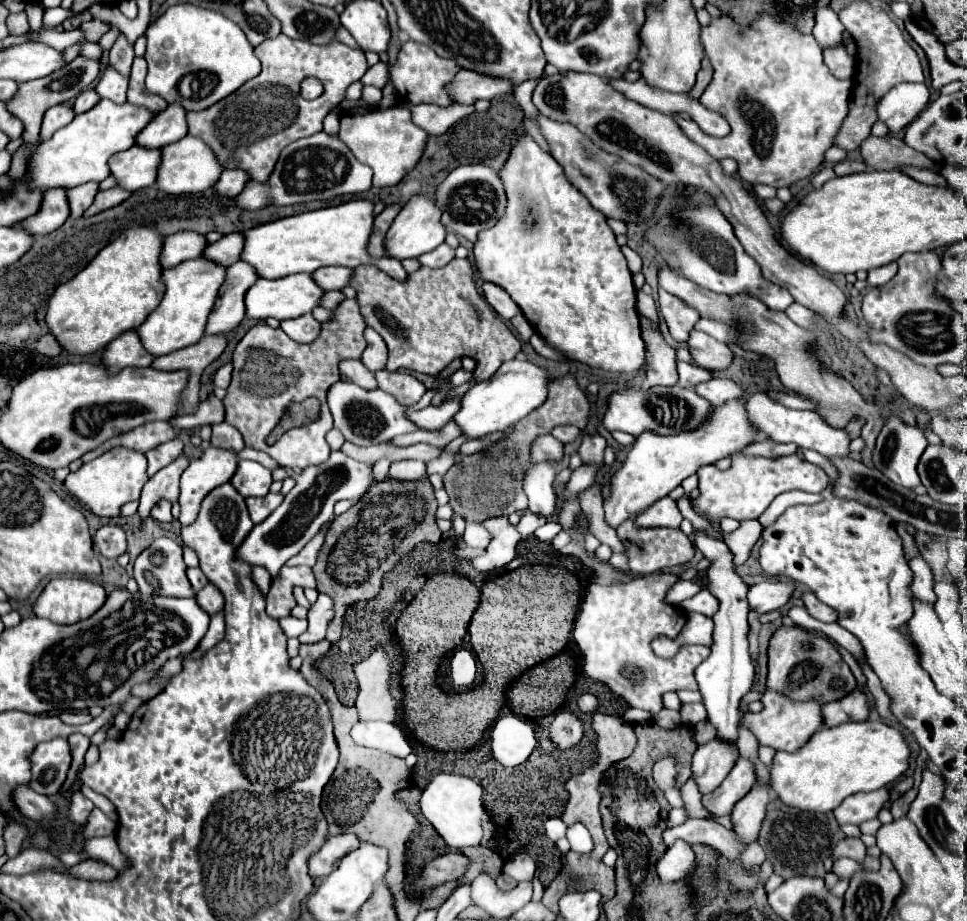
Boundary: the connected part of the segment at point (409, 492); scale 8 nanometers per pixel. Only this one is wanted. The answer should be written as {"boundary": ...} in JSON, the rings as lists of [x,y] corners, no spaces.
{"boundary":[[[426,477],[418,481],[386,479],[376,483],[354,507],[334,517],[318,553],[318,563],[314,565],[318,591],[334,599],[336,615],[326,635],[330,643],[336,643],[342,635],[342,617],[346,609],[358,601],[374,599],[380,591],[384,573],[392,571],[392,567],[422,541],[440,541],[440,529],[436,525],[436,497]]]}

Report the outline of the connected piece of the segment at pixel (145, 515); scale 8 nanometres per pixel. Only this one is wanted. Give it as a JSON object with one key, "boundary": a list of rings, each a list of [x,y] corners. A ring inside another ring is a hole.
{"boundary":[[[178,457],[176,461],[172,461],[170,465],[166,465],[164,469],[160,469],[154,477],[148,479],[148,483],[142,489],[142,497],[140,497],[140,507],[138,507],[138,515],[140,521],[150,519],[152,507],[158,505],[160,499],[166,499],[170,503],[178,501],[178,493],[180,493],[180,475],[188,465],[188,457]]]}

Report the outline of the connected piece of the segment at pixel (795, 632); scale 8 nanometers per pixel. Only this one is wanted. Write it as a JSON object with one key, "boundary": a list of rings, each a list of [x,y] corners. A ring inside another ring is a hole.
{"boundary":[[[780,627],[768,643],[766,691],[778,691],[792,701],[818,701],[820,705],[838,701],[854,691],[856,679],[840,651],[828,637],[814,635],[804,627]]]}

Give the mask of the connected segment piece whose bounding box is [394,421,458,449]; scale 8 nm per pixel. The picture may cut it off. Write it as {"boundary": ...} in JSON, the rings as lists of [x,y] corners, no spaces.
{"boundary":[[[446,423],[440,431],[412,431],[406,435],[394,437],[394,445],[412,445],[412,443],[428,443],[438,449],[444,449],[452,439],[458,437],[458,429],[454,429],[454,423]]]}

